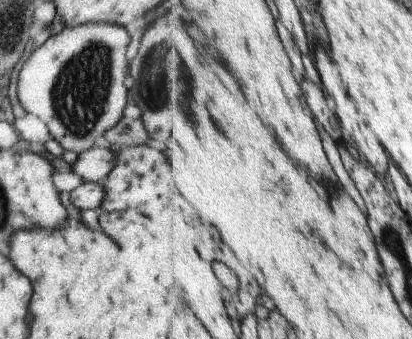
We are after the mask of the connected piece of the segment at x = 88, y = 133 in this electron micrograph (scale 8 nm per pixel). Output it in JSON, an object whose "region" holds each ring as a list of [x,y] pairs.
{"region":[[[89,22],[75,28],[65,26],[61,32],[51,35],[43,45],[35,49],[24,62],[18,78],[17,96],[23,109],[38,116],[48,127],[53,139],[64,150],[77,155],[93,148],[95,139],[117,125],[123,108],[127,106],[129,89],[125,85],[128,66],[127,46],[129,34],[121,26],[103,22]]]}

